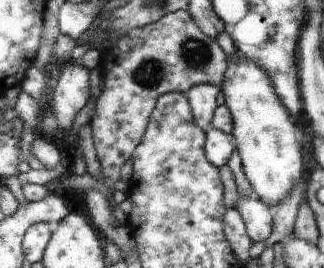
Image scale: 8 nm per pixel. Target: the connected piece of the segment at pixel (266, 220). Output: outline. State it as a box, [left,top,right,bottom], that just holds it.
[234,195,273,243]

